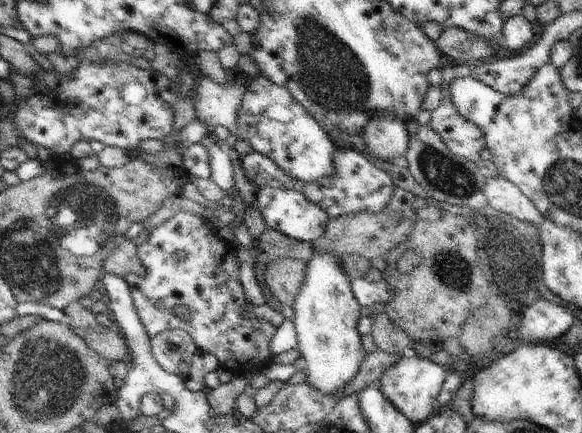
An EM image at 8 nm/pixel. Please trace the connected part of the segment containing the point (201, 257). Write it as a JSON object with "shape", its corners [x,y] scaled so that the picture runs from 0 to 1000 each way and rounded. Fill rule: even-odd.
{"shape":[[[308,490],[296,503],[265,527],[256,550],[235,570],[244,607],[242,626],[211,637],[222,656],[235,730],[246,748],[253,776],[263,778],[287,760],[314,760],[340,799],[342,808],[371,822],[375,841],[404,871],[428,859],[452,857],[467,838],[471,820],[462,808],[462,790],[474,769],[455,734],[421,734],[418,711],[424,711],[424,688],[411,647],[411,600],[416,577],[390,540],[375,543],[373,531],[352,501],[328,490]],[[301,707],[328,714],[328,734],[318,744],[297,721]]]}

